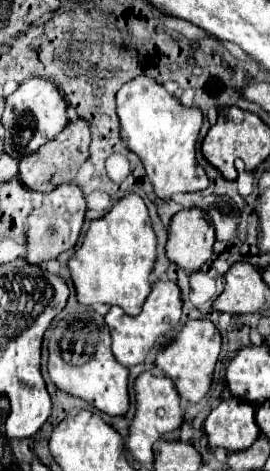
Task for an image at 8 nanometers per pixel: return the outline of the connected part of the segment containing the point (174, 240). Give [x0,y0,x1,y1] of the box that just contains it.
[165,209,215,271]

